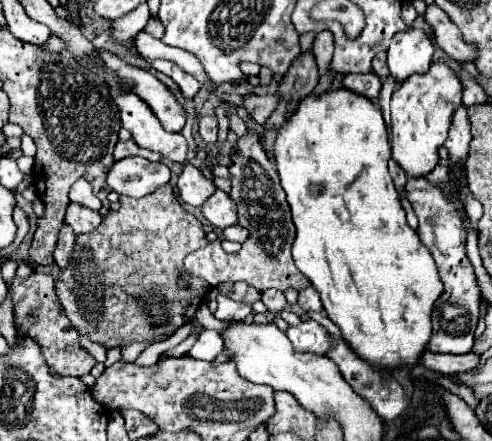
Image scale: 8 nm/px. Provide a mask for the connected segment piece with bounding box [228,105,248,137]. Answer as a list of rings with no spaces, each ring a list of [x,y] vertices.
[[[228,105],[228,113],[230,113],[230,129],[232,129],[238,137],[246,136],[248,132],[247,127],[244,125],[242,119],[238,119],[234,105]]]

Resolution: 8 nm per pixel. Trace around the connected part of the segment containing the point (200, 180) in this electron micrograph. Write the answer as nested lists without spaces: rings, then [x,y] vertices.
[[[188,163],[178,179],[178,189],[180,189],[180,197],[184,203],[192,205],[192,207],[202,207],[206,203],[206,199],[216,191],[212,179],[208,179],[198,167],[194,167],[192,163]]]

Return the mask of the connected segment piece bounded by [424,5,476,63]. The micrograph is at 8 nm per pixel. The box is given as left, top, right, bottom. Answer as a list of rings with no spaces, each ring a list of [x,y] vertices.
[[[430,5],[424,21],[434,29],[436,45],[450,59],[454,59],[458,63],[466,63],[466,61],[474,63],[476,61],[476,49],[462,39],[460,29],[450,21],[450,17],[446,17],[446,13],[442,13],[442,9],[438,9],[436,5]]]

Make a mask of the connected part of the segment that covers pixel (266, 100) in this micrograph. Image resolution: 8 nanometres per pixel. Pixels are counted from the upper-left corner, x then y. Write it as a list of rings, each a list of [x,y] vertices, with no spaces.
[[[274,93],[274,95],[264,95],[264,97],[258,97],[258,95],[252,95],[244,101],[244,107],[248,109],[248,113],[260,123],[264,125],[264,121],[270,117],[270,113],[278,107],[278,101],[280,101],[280,93]]]

